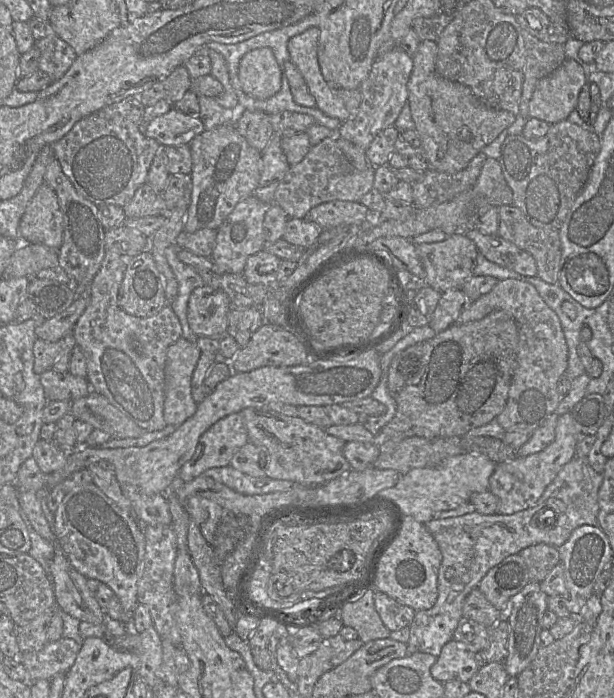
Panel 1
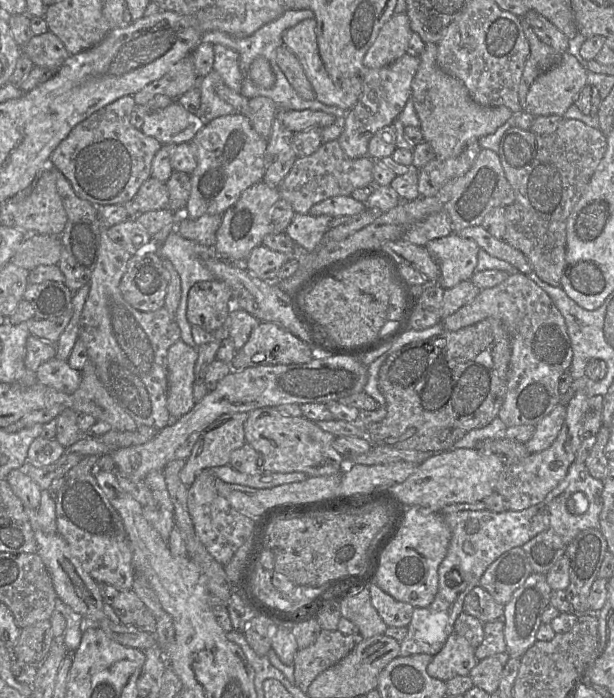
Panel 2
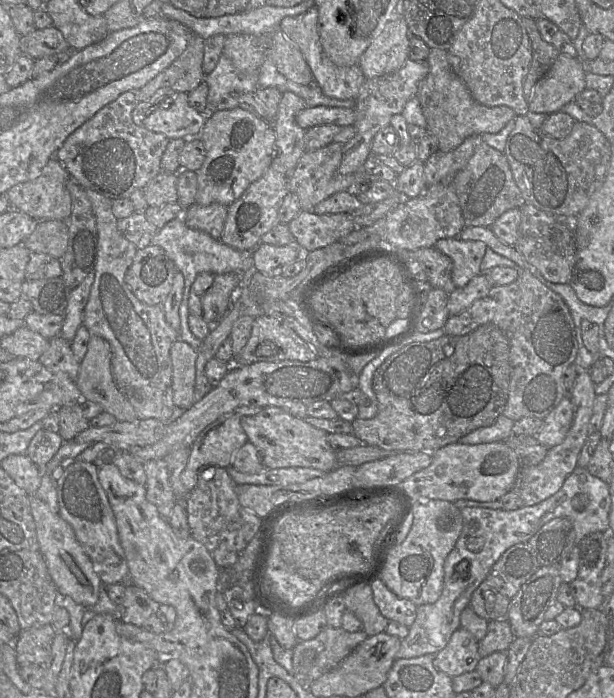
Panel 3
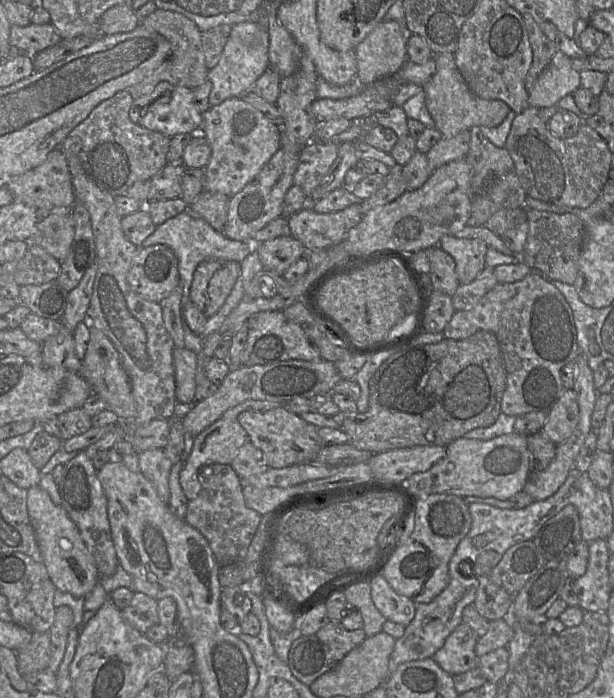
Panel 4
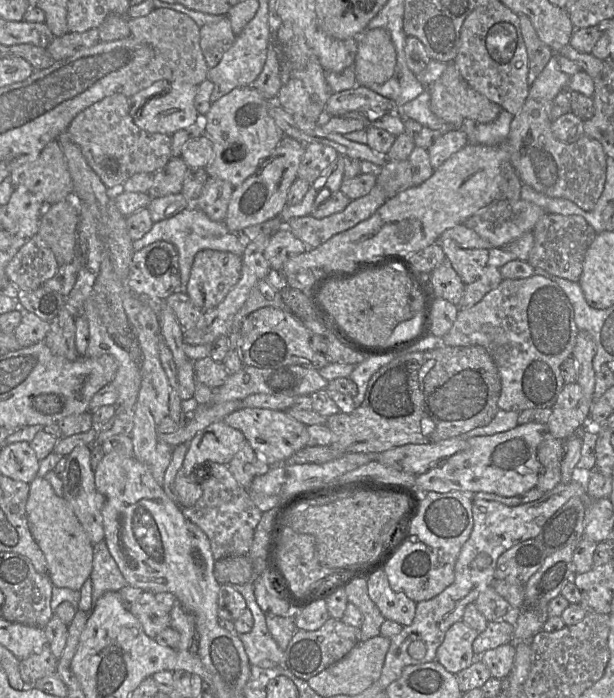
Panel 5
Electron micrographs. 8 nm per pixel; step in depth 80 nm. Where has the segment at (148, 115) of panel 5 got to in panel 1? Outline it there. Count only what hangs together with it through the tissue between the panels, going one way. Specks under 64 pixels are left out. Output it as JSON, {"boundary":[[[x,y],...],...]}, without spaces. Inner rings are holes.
{"boundary":[[[173,106],[167,113],[155,117],[149,123],[145,136],[155,139],[162,147],[189,145],[191,140],[204,130],[204,124],[200,118],[185,114]]]}

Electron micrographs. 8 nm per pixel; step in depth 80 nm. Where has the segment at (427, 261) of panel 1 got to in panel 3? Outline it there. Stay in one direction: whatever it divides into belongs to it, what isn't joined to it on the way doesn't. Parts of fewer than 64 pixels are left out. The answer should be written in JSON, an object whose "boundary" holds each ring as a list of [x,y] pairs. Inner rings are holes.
{"boundary":[[[460,238],[439,239],[434,248],[448,256],[452,263],[452,287],[464,287],[481,274],[480,265],[487,246],[482,241],[466,241]]]}

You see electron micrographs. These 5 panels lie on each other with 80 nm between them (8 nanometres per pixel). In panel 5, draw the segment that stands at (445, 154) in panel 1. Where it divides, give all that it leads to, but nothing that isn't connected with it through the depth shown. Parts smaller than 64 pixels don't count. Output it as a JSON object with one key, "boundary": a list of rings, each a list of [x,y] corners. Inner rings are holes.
{"boundary":[[[449,63],[435,82],[426,86],[430,94],[430,109],[441,120],[453,128],[460,128],[465,119],[478,123],[491,123],[497,119],[502,107],[478,93],[464,80],[454,63]]]}

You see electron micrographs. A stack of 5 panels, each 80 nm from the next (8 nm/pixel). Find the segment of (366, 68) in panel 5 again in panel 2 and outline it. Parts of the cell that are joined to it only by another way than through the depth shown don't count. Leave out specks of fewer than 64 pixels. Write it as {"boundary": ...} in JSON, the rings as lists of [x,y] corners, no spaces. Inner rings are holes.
{"boundary":[[[405,12],[394,14],[382,27],[363,59],[365,68],[381,68],[392,64],[406,53],[412,34]]]}

